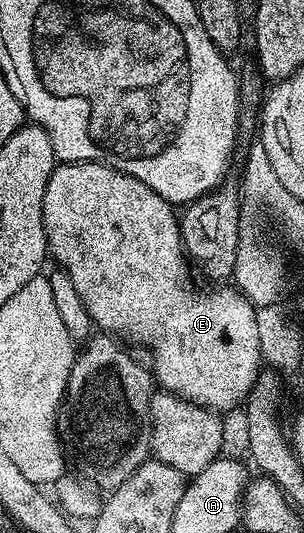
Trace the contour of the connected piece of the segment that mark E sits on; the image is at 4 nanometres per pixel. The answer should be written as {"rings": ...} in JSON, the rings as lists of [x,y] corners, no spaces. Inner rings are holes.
{"rings":[[[69,161],[57,164],[53,169],[50,179],[46,183],[46,191],[42,199],[42,215],[44,216],[44,230],[48,240],[48,252],[54,258],[59,268],[66,275],[70,275],[74,288],[78,295],[82,295],[82,303],[86,303],[86,311],[92,316],[95,328],[108,335],[115,335],[129,342],[141,341],[152,352],[150,368],[155,384],[161,390],[176,393],[188,401],[195,401],[211,410],[229,411],[243,406],[248,400],[248,392],[256,383],[256,378],[261,376],[262,358],[258,339],[258,323],[256,322],[256,309],[235,287],[212,287],[209,293],[195,293],[192,285],[188,282],[188,269],[190,262],[184,251],[184,244],[180,238],[180,222],[174,206],[162,199],[146,183],[126,175],[122,171],[112,169],[104,161]]]}

